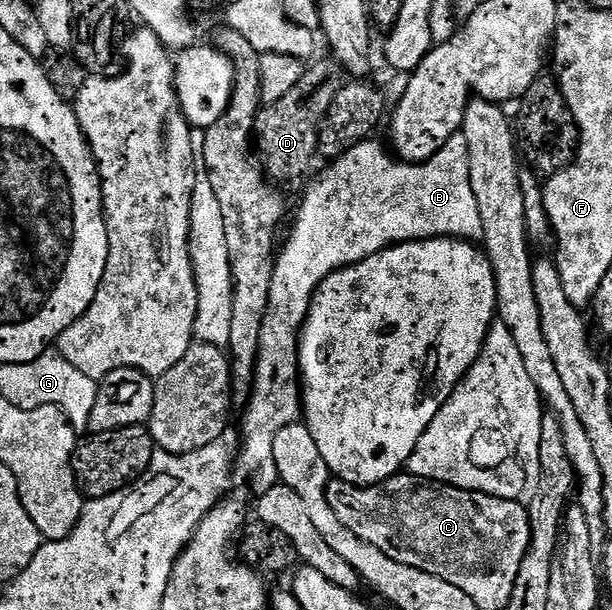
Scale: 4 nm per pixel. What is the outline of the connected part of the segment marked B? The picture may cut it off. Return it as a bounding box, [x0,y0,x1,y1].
[241,134,483,489]

